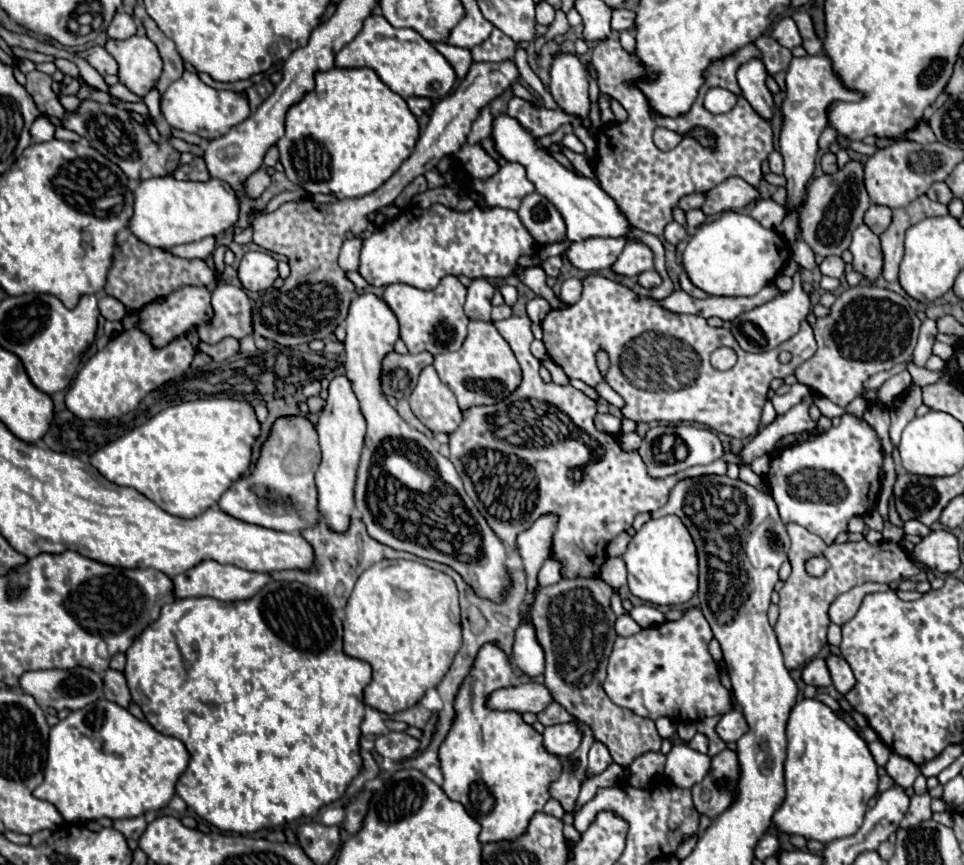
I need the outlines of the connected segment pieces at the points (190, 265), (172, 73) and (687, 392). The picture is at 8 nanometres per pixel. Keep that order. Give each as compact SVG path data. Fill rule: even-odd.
M132 232L124 242L120 242L118 252L114 256L112 270L108 272L106 282L106 294L118 298L128 312L140 310L142 306L154 302L158 296L172 294L184 286L212 286L214 284L214 272L206 266L204 260L186 260L170 254L164 248L152 248L148 244L140 244Z
M136 6L134 16L140 18L140 20L144 22L144 28L146 28L146 32L148 32L148 38L158 46L160 56L162 56L162 60L164 60L164 70L162 70L160 82L158 82L158 86L156 86L160 95L163 95L168 88L168 84L172 84L174 80L178 80L178 78L184 74L184 62L182 62L182 56L178 54L174 42L168 40L168 38L158 30L158 26L146 16L144 6Z
M590 274L584 278L582 298L576 304L562 310L550 310L548 316L542 320L542 332L544 332L544 346L548 356L556 360L556 364L560 364L560 368L566 372L568 378L578 378L586 384L598 384L602 378L596 366L598 348L604 348L608 352L610 370L606 374L606 380L624 398L624 406L622 406L624 418L630 418L634 422L656 422L656 420L698 422L716 432L722 432L726 436L738 436L738 438L754 436L758 432L762 408L772 378L786 378L816 352L816 342L808 322L804 322L800 326L800 332L790 340L786 340L784 344L768 352L752 354L752 352L744 352L740 344L736 344L728 328L710 328L702 316L674 314L656 306L652 300L636 300L630 288L610 278L604 278L600 274ZM720 346L730 346L738 354L738 362L726 372L720 372L710 364L710 354ZM782 350L792 352L792 360L788 364L778 362L778 354Z

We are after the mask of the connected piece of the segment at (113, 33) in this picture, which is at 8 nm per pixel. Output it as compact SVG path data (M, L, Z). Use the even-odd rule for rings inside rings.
M118 12L114 16L114 20L110 22L106 34L112 40L126 40L126 38L130 38L130 36L136 34L136 22L134 22L134 18L130 14Z

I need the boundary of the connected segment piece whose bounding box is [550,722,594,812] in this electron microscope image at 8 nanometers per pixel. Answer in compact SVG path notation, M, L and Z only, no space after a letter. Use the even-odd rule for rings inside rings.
M578 722L578 724L582 726L584 740L582 740L580 748L574 754L564 758L564 764L562 764L564 770L562 770L560 778L550 786L552 798L556 798L566 812L574 812L580 788L588 778L588 750L594 744L590 728L582 722Z

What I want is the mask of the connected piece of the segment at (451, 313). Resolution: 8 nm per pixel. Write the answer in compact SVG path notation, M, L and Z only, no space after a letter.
M444 276L434 290L418 290L406 284L390 284L384 288L382 300L392 308L400 322L400 338L408 346L410 354L430 352L456 352L466 340L468 334L468 316L464 314L466 286L456 276Z

